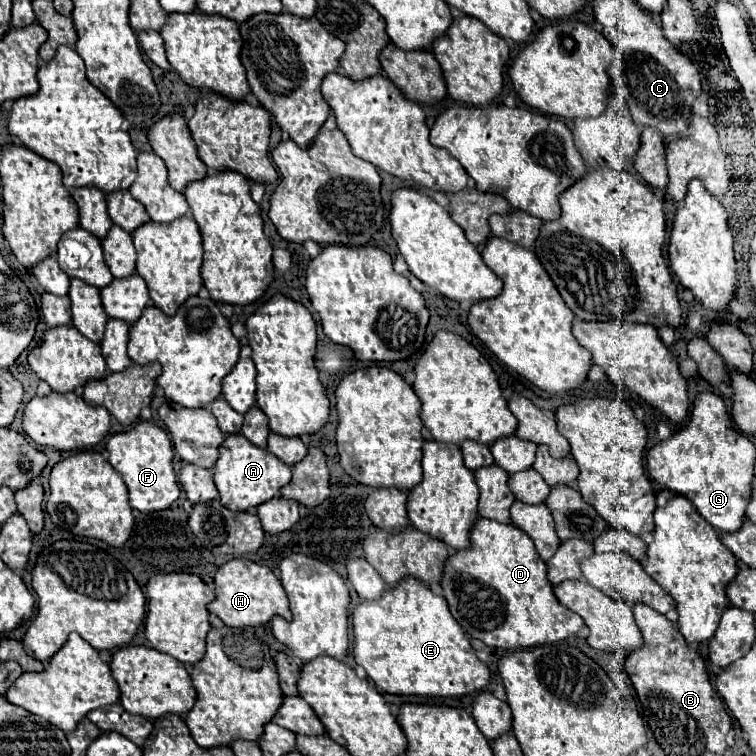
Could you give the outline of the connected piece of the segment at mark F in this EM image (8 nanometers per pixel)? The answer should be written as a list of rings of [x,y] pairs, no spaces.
[[[139,420],[131,430],[113,434],[105,448],[109,452],[109,464],[123,476],[123,482],[127,484],[129,502],[133,508],[139,512],[155,512],[169,508],[177,500],[179,486],[171,466],[173,448],[167,434],[159,426],[151,424],[149,420]]]

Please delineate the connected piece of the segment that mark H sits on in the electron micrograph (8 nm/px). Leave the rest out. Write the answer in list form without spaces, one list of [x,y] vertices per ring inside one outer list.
[[[233,558],[217,570],[215,600],[207,604],[207,610],[217,614],[223,620],[223,624],[233,626],[233,628],[259,626],[259,624],[265,624],[269,618],[273,618],[275,614],[283,618],[291,618],[287,594],[279,578],[267,566],[261,566],[243,558]]]

